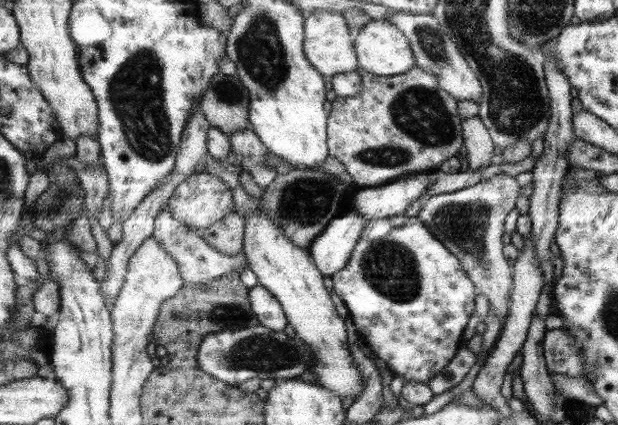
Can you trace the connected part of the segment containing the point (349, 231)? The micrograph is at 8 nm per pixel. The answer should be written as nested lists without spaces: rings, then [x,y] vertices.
[[[348,209],[328,222],[326,229],[309,247],[309,252],[324,275],[331,277],[347,267],[367,222],[364,216]]]

